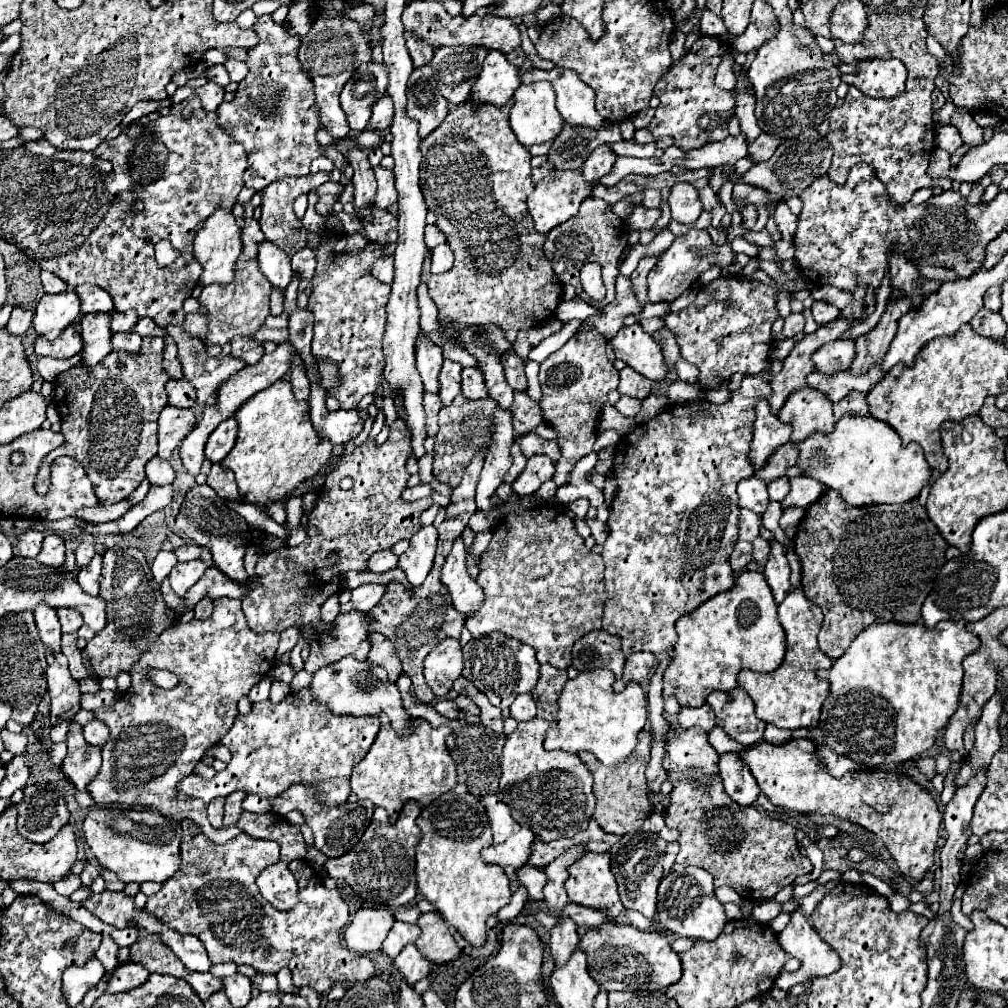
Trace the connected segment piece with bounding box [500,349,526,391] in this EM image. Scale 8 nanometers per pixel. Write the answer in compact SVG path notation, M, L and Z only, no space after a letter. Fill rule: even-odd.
M514 349L512 351L508 351L508 353L504 353L504 355L500 355L500 363L504 365L504 375L506 375L506 381L510 383L510 387L512 389L516 389L516 391L526 391L526 375L524 375L524 361L520 359L520 357L516 357L516 367L506 367L506 357L510 355L510 353L514 353Z

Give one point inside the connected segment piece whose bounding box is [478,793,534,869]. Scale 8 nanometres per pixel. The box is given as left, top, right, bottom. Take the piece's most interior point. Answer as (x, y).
(511, 846)

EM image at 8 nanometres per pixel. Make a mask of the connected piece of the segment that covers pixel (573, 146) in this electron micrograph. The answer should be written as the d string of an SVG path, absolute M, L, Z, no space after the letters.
M568 123L562 127L562 133L552 141L548 161L558 169L580 169L586 157L602 143L620 141L618 125L610 125L608 129L594 131L588 127L570 127Z

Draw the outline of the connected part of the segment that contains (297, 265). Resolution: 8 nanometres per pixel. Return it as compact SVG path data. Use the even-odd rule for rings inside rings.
M304 248L292 257L292 271L294 271L294 277L298 275L300 281L312 279L314 267L316 267L316 259L314 259L314 251L310 248Z

